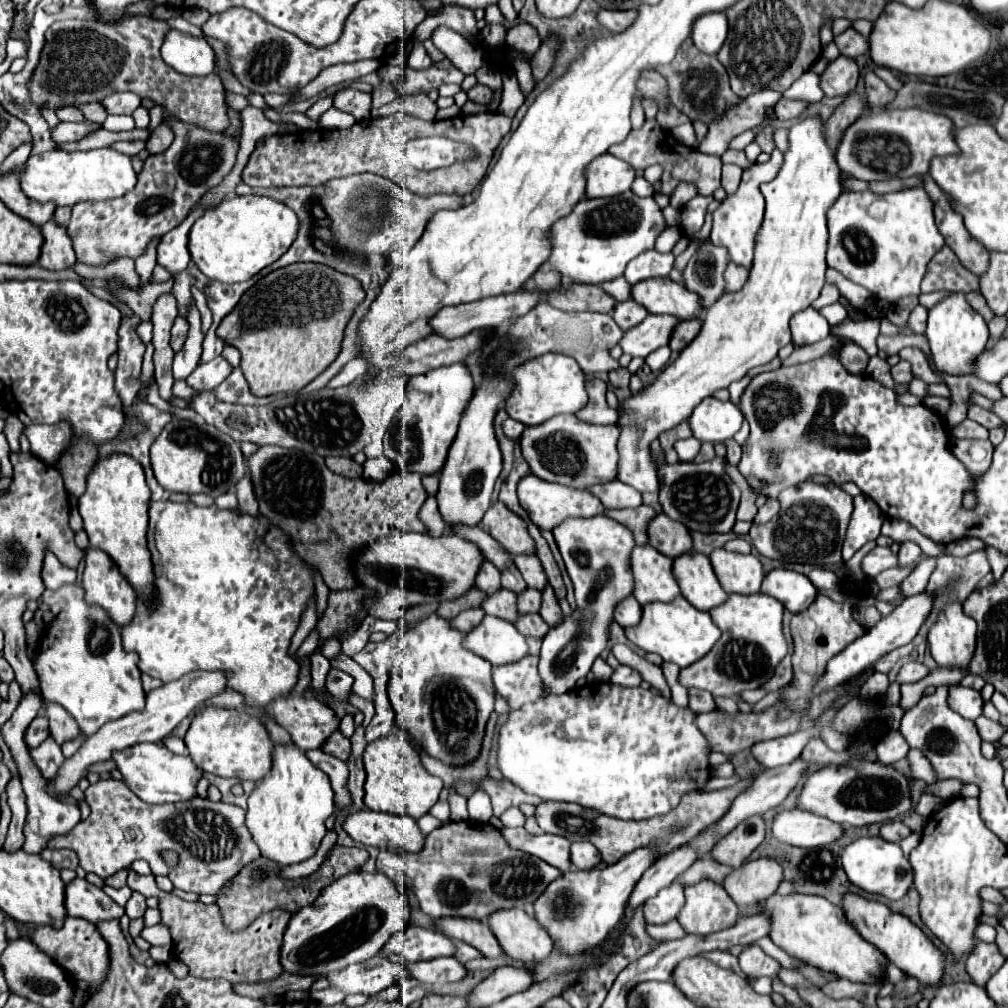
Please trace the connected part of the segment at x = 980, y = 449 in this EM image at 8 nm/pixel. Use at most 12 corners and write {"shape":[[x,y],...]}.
{"shape":[[954,440],[956,458],[984,476],[992,464],[990,440]]}

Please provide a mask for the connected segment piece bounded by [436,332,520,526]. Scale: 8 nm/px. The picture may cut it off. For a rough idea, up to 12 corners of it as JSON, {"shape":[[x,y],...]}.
{"shape":[[484,336],[486,366],[440,470],[448,526],[476,526],[502,472],[496,412],[520,340]]}

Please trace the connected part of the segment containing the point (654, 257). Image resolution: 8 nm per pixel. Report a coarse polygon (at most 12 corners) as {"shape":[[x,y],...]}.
{"shape":[[650,248],[626,266],[630,284],[668,276],[672,254]]}

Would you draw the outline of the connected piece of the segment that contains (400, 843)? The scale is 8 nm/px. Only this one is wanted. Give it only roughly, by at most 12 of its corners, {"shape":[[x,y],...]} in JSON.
{"shape":[[350,812],[344,830],[364,846],[420,852],[412,816]]}

